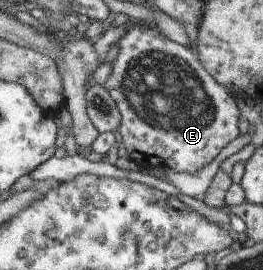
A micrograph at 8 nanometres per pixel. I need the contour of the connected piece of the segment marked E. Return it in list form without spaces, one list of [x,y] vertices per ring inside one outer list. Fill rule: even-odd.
[[[141,21],[141,25],[136,25],[129,29],[125,35],[123,35],[116,44],[119,45],[119,54],[112,63],[112,70],[109,75],[105,86],[108,91],[113,95],[113,98],[117,101],[119,110],[122,114],[122,123],[119,127],[119,133],[121,134],[121,141],[125,145],[125,149],[129,159],[134,161],[140,167],[154,168],[172,168],[177,172],[186,172],[189,174],[195,174],[197,171],[203,170],[204,167],[210,166],[212,161],[222,153],[222,149],[232,143],[236,137],[240,137],[240,109],[236,105],[236,99],[234,99],[221,83],[216,81],[215,77],[207,70],[207,67],[201,62],[198,52],[196,50],[187,49],[178,43],[172,41],[172,39],[166,38],[160,30],[156,27],[148,27]]]

